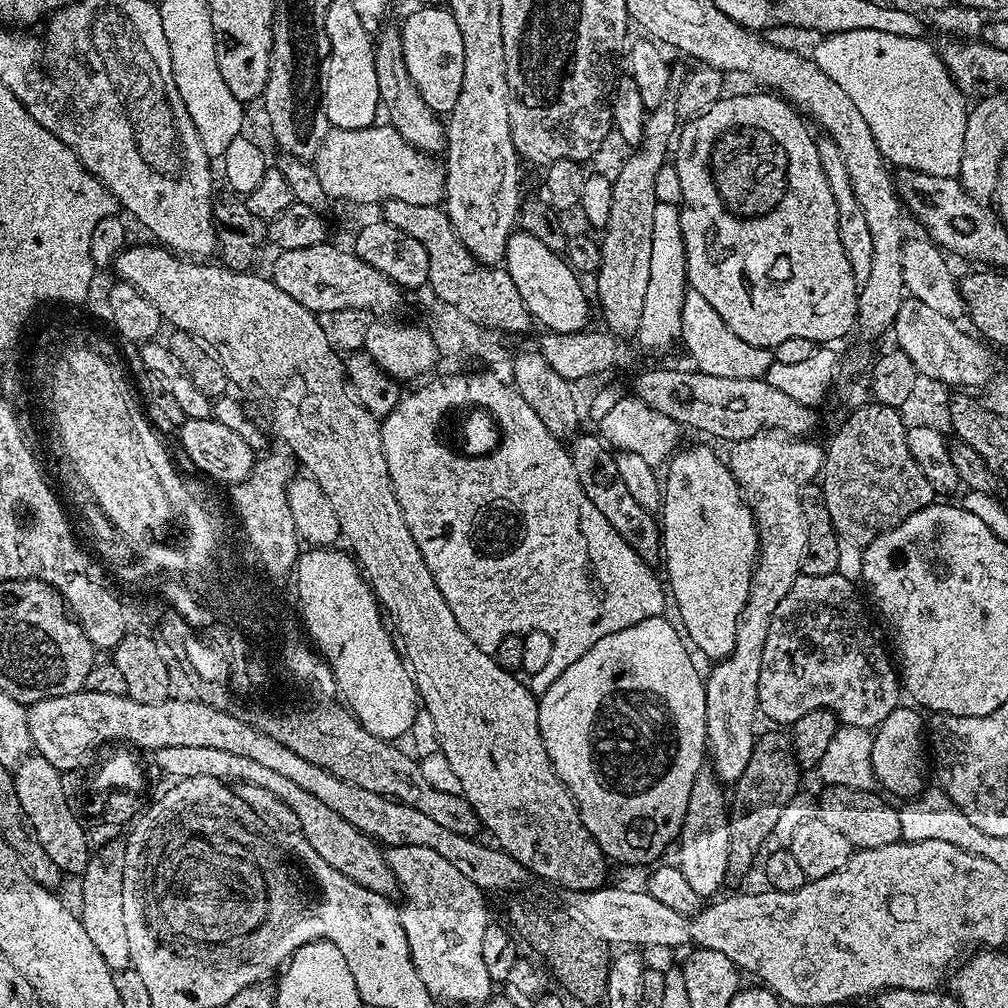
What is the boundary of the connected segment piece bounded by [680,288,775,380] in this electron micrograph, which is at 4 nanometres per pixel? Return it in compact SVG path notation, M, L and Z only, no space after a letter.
M691 288L687 289L684 295L680 340L699 371L720 378L763 379L770 366L775 363L775 353L771 349L752 346L738 338L718 316L710 302Z

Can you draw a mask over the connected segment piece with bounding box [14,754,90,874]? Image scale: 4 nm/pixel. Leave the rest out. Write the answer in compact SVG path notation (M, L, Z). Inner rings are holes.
M29 754L15 765L16 789L18 802L22 802L22 810L26 818L34 826L34 834L38 834L38 842L42 842L42 850L50 854L50 862L58 866L64 874L82 874L88 865L90 847L83 824L66 806L66 794L62 794L62 774L46 758L38 754Z

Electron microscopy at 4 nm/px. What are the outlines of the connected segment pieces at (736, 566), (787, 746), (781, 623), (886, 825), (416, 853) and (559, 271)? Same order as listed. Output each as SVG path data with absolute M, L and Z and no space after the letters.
M704 444L697 448L683 448L667 461L668 480L666 476L662 484L662 565L668 571L666 584L670 589L670 600L676 603L676 612L681 620L679 623L687 639L694 648L696 643L697 653L705 652L709 661L715 662L724 659L730 650L734 650L736 623L750 594L760 539L756 533L756 520L740 495L740 486L732 477L727 463L721 457L719 460L715 450Z
M784 730L772 731L776 732L768 732L757 739L750 762L746 762L746 770L742 770L742 778L730 788L728 880L732 882L742 879L751 870L752 859L761 855L760 847L775 833L782 810L801 791L802 769L796 762L791 735Z
M836 571L821 576L801 574L790 586L790 594L783 602L778 618L772 622L771 639L776 644L776 660L765 659L758 678L759 711L773 720L773 725L790 726L802 714L825 708L836 715L841 725L875 730L892 711L901 707L902 684L897 669L888 661L882 645L876 641L864 604L856 593L857 585Z
M830 784L821 789L820 800L818 796L818 819L826 822L826 826L838 830L838 834L843 834L853 849L877 848L901 843L902 822L897 805L887 804L879 791L837 784Z
M398 846L388 848L386 855L402 896L404 892L400 921L422 986L437 1002L483 1005L494 992L482 962L482 937L490 922L485 893L432 848Z
M516 230L508 240L503 263L508 269L510 278L514 278L514 286L518 286L518 294L522 294L522 300L526 302L537 325L545 324L548 332L577 331L576 280L578 281L578 276L561 253L542 246L542 242L534 238L534 234Z

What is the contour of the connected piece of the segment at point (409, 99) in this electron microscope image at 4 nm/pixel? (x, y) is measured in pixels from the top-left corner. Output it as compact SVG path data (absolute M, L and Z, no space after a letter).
M385 27L375 37L374 47L374 74L378 74L378 90L380 91L380 103L383 111L388 111L387 123L396 128L406 142L410 142L418 152L429 154L443 153L446 148L446 128L441 117L422 102L422 94L418 94L418 88L414 86L414 80L410 78L410 70L406 70L406 58L402 58L402 38L399 27Z

